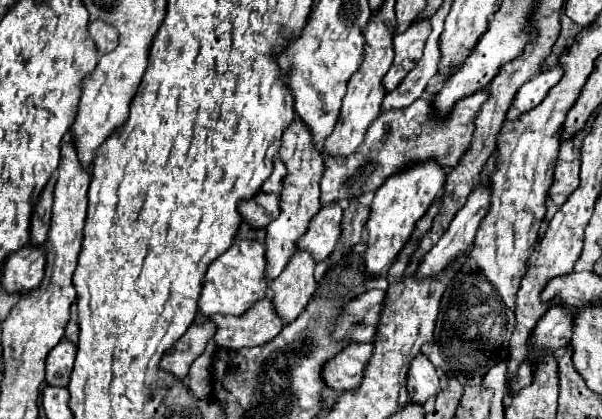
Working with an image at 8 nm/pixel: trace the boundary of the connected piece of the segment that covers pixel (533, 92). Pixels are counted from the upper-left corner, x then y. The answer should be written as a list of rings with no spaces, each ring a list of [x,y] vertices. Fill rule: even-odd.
[[[551,67],[547,71],[541,71],[537,73],[531,81],[523,83],[517,93],[515,93],[515,99],[513,99],[513,107],[519,111],[519,113],[525,113],[533,107],[537,107],[543,97],[547,95],[547,91],[559,83],[559,77],[563,75],[563,69],[561,67]]]

